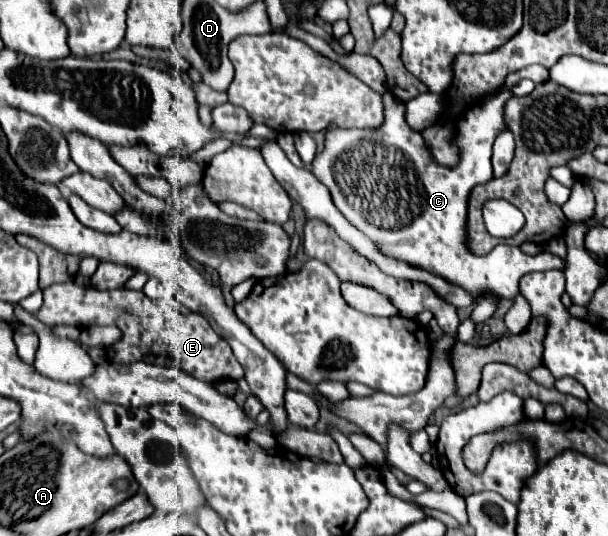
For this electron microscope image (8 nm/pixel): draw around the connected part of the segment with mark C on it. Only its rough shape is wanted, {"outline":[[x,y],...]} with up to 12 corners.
{"outline":[[528,65],[460,119],[440,167],[382,95],[378,129],[330,129],[312,173],[380,253],[514,299],[552,253],[468,247],[504,105]]}

